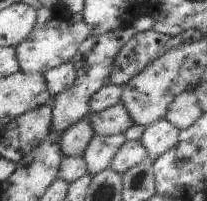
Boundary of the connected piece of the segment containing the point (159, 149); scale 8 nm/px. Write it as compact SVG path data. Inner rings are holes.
M163 118L148 125L139 140L147 150L148 158L155 161L157 157L161 157L177 145L179 132L177 127L173 127Z

